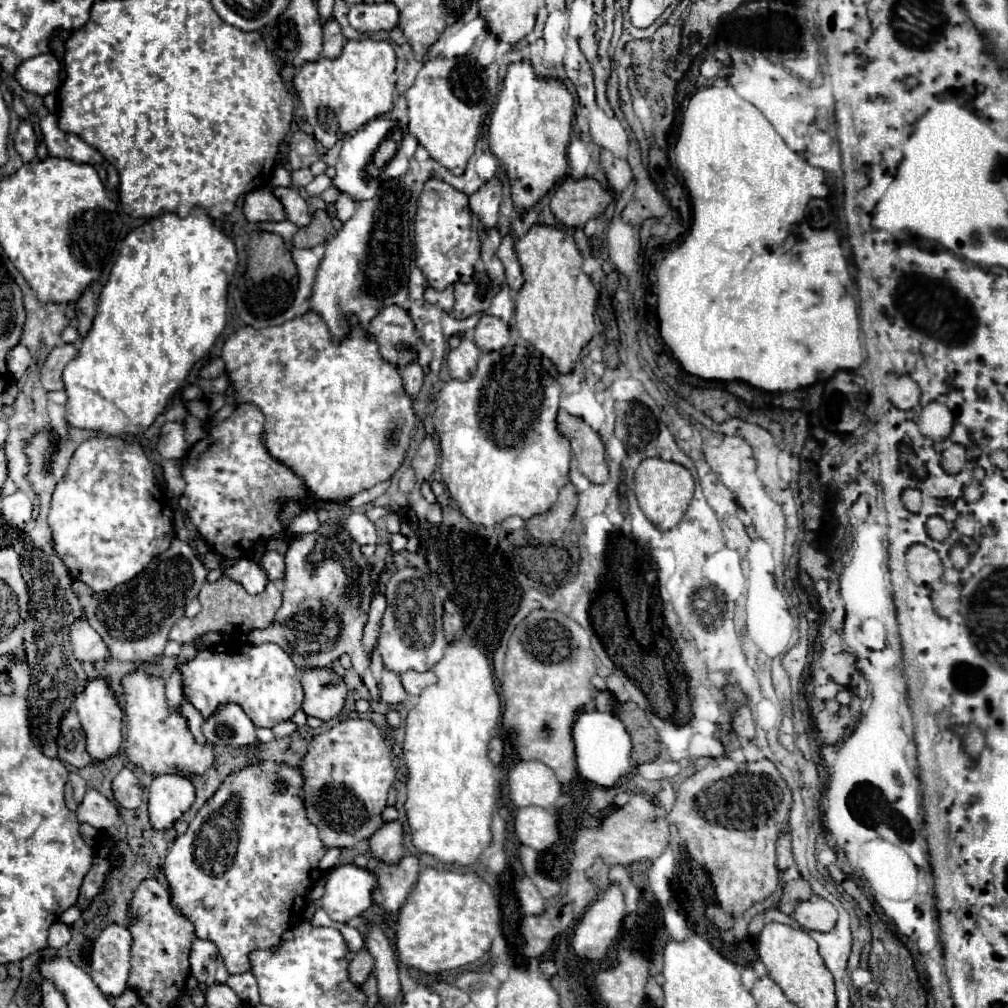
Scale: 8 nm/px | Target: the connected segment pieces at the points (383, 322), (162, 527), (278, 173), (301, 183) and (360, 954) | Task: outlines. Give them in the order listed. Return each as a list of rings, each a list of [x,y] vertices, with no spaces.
[[[402,306],[384,308],[370,320],[366,332],[368,338],[376,340],[380,356],[396,368],[404,368],[418,358],[420,336]]]
[[[92,436],[84,440],[72,454],[66,474],[56,484],[48,512],[54,550],[70,570],[70,576],[82,580],[94,592],[112,590],[114,586],[132,580],[144,564],[152,562],[152,556],[164,552],[174,538],[174,528],[172,516],[164,516],[162,500],[158,500],[158,496],[160,490],[154,480],[152,462],[146,458],[140,444],[114,436]]]
[[[281,166],[276,167],[270,184],[272,187],[288,187],[291,184],[290,172]]]
[[[310,168],[292,170],[292,188],[304,188],[312,178],[314,178],[314,176],[312,176]]]
[[[366,948],[358,950],[356,956],[352,958],[350,962],[350,976],[352,976],[352,982],[356,984],[364,984],[364,980],[368,978],[368,974],[372,972],[374,968],[374,958],[370,956],[370,952]]]

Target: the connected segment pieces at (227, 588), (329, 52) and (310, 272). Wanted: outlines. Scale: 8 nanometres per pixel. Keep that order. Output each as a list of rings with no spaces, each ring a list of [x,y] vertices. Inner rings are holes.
[[[226,576],[220,578],[216,584],[204,584],[200,588],[200,602],[202,602],[202,610],[194,616],[194,618],[180,618],[172,630],[170,630],[170,640],[176,642],[188,642],[194,640],[206,632],[220,632],[220,634],[248,634],[256,628],[268,628],[268,624],[272,624],[276,610],[280,608],[280,596],[282,596],[282,588],[274,582],[266,584],[266,590],[260,594],[248,594],[244,592],[244,588],[240,588],[240,584],[236,584],[234,580],[228,580]]]
[[[328,20],[324,24],[324,48],[322,56],[324,58],[336,58],[344,48],[344,36],[340,32],[340,24],[336,20]]]
[[[292,248],[292,258],[294,258],[294,264],[298,268],[298,276],[300,276],[300,296],[304,296],[304,300],[308,298],[310,290],[312,290],[312,284],[316,280],[316,268],[320,266],[320,258],[312,254],[312,250],[296,250]]]

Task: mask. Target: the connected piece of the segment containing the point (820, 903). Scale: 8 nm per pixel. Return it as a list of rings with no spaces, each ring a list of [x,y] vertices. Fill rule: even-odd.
[[[810,898],[800,902],[794,910],[794,918],[804,930],[830,932],[836,926],[836,916],[836,908],[824,898]]]

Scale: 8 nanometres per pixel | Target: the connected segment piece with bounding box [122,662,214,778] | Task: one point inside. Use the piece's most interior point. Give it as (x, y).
(159, 742)

